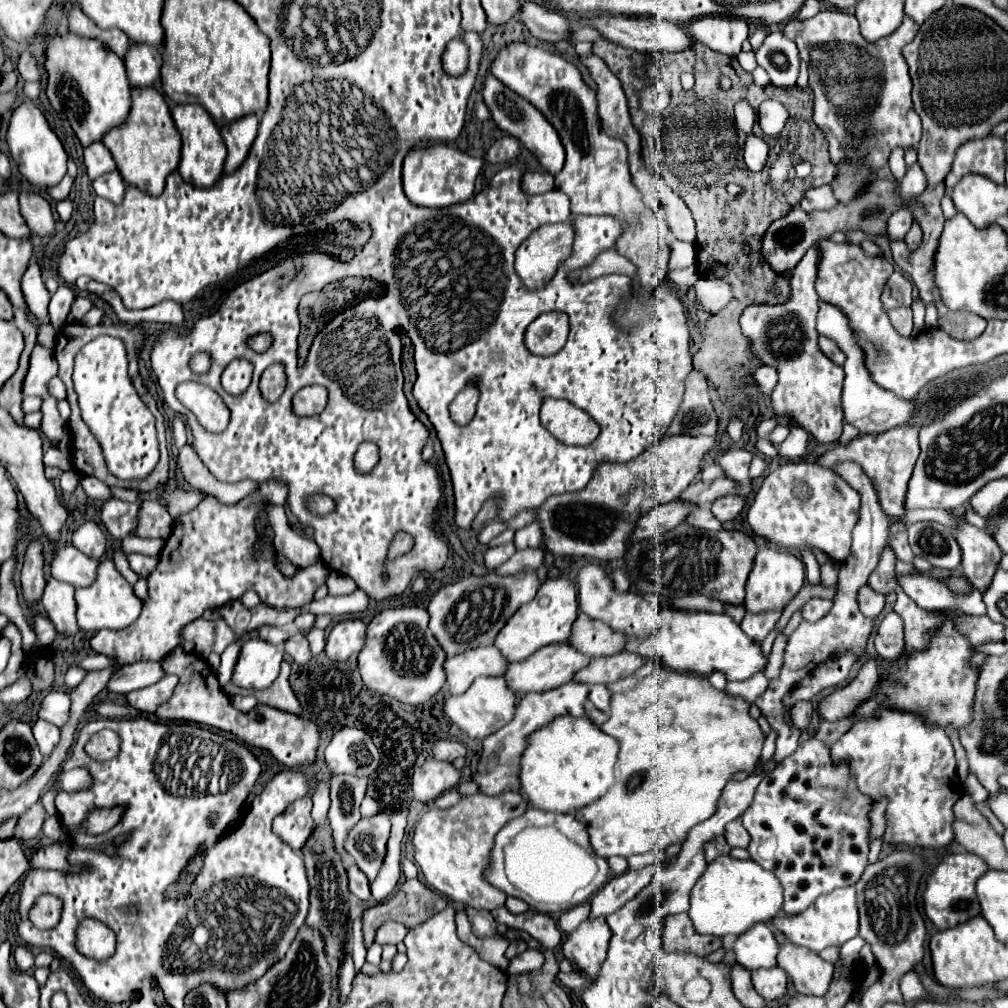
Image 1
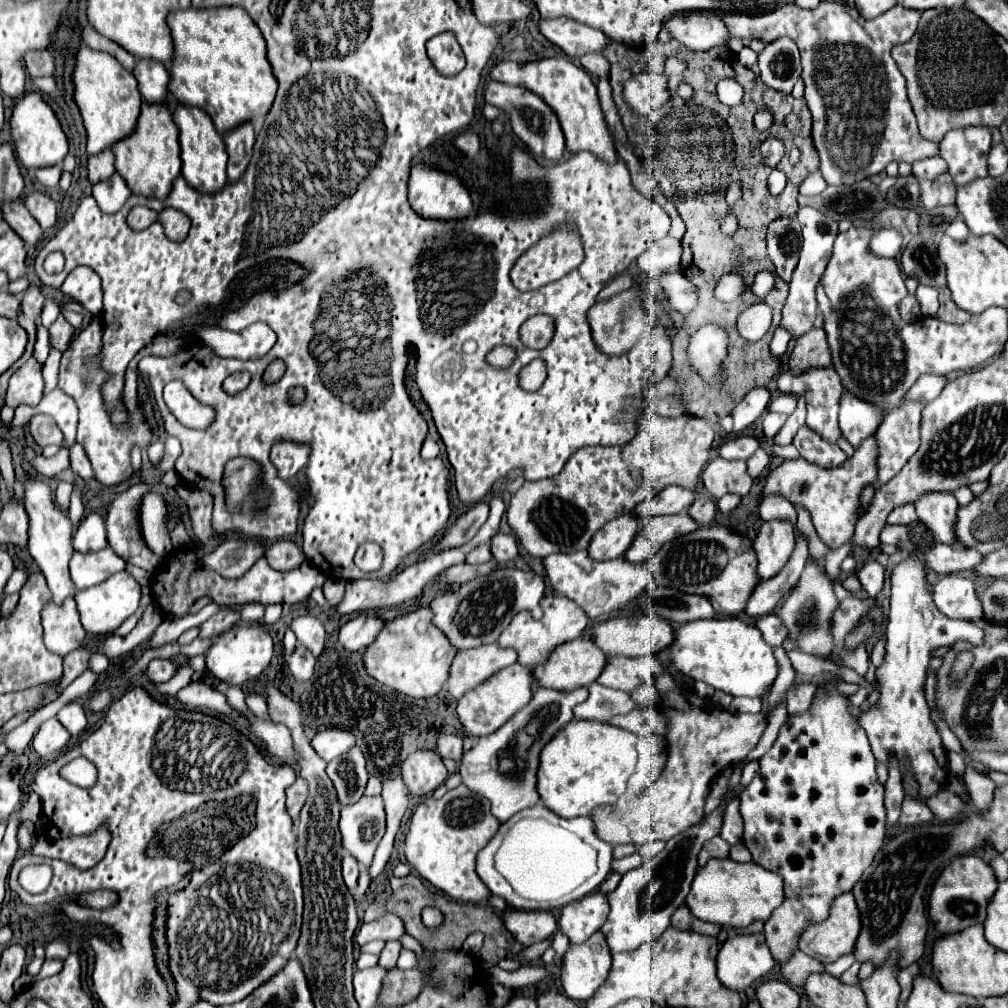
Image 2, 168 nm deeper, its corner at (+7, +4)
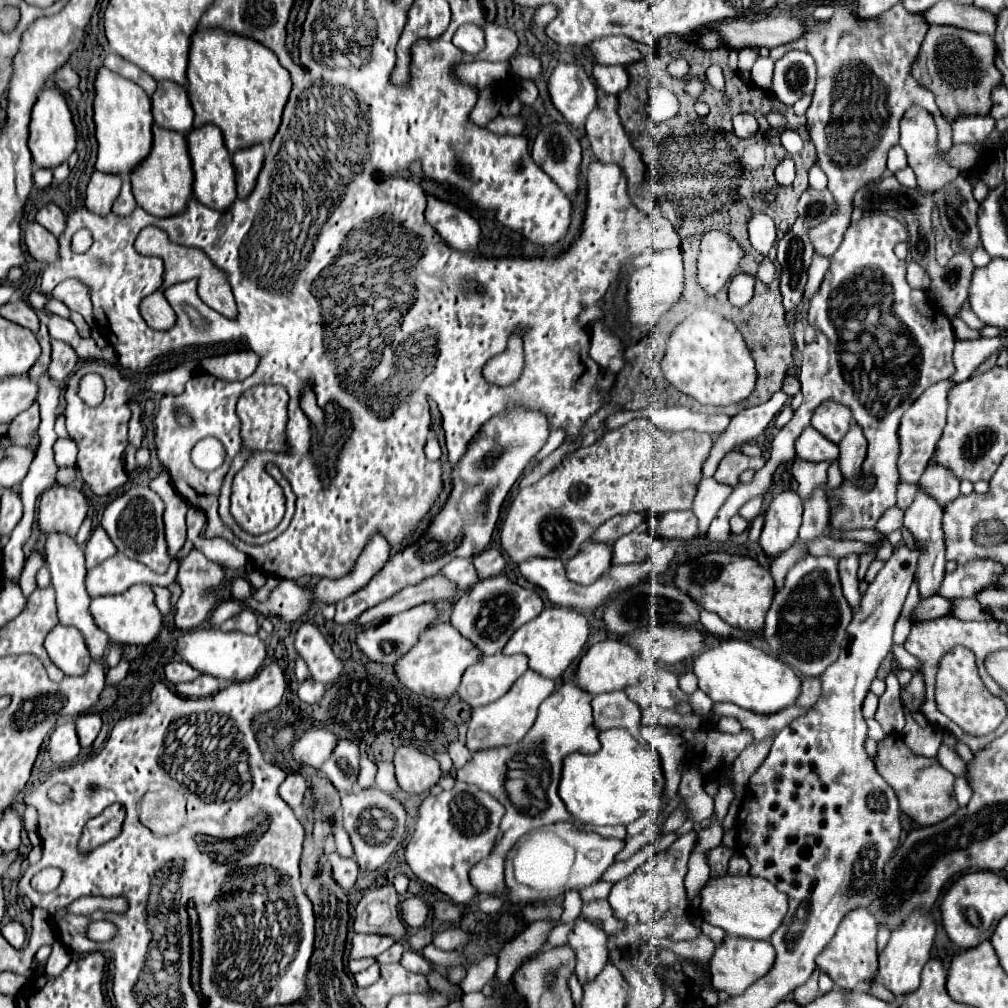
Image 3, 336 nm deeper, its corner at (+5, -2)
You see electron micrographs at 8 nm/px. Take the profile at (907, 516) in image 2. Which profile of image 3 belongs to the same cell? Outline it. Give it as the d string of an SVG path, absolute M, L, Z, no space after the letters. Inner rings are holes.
M899 483L897 487L897 507L907 511L911 501L915 501L915 493L917 493L917 487L915 485L909 485L909 483Z

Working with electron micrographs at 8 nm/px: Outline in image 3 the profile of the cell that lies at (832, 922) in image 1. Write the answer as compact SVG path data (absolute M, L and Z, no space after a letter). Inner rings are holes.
M865 907L853 909L851 913L847 913L847 917L843 917L831 945L827 945L827 949L823 949L823 953L819 953L815 963L841 989L853 989L857 983L869 983L869 981L873 981L873 977L877 973L877 943L875 943L875 937L877 937L875 917Z

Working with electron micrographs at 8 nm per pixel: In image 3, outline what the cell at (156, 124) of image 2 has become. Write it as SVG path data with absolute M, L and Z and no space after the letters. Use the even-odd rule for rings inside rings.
M153 125L153 147L147 159L141 163L131 177L131 189L135 195L135 201L139 207L147 209L147 213L155 217L167 217L173 213L181 213L189 201L189 195L193 193L193 171L191 161L187 153L187 141L185 133L171 133L171 129L159 129L159 125Z

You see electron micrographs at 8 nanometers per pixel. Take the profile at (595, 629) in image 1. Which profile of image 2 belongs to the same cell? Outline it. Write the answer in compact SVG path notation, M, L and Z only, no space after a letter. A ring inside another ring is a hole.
M641 615L641 617L617 617L603 623L595 623L589 629L589 635L597 639L597 645L610 657L647 657L669 649L669 643L675 641L673 627L669 621L657 615Z

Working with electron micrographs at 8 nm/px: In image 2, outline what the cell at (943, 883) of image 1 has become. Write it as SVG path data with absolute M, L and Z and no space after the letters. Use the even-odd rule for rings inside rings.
M961 855L949 863L937 877L929 895L929 915L941 935L959 933L971 925L981 925L987 917L987 905L997 889L993 869L975 855Z

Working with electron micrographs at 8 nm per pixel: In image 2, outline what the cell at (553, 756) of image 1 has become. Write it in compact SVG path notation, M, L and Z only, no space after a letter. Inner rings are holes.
M573 719L541 753L541 771L537 773L541 801L567 819L589 817L597 807L613 805L619 795L627 791L627 781L637 767L639 753L635 745L637 735L627 729L599 721Z

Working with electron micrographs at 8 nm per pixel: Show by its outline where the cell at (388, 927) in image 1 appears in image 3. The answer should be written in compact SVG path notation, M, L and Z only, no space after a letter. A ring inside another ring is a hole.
M355 935L351 941L351 959L361 959L361 957L377 957L385 949L395 945L393 937L383 937L383 935Z

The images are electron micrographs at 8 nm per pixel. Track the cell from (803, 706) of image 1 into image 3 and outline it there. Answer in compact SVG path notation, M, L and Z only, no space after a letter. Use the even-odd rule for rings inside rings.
M805 679L801 683L801 695L799 695L799 701L795 701L795 705L801 709L809 709L811 705L815 705L819 695L821 695L821 681L819 679Z

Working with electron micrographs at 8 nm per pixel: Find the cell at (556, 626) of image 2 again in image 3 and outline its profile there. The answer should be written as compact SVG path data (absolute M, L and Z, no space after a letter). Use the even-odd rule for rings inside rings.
M549 607L543 609L539 617L531 619L521 629L517 629L513 637L507 641L503 653L505 655L523 653L529 657L529 669L537 671L543 677L557 679L581 655L587 639L589 639L589 621L583 613L565 607Z

